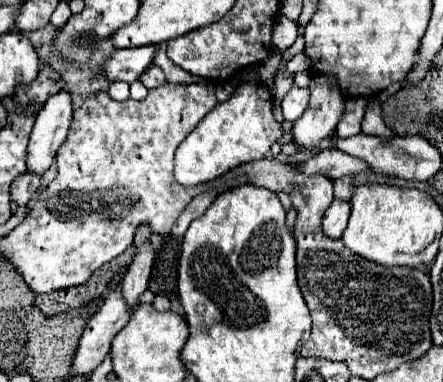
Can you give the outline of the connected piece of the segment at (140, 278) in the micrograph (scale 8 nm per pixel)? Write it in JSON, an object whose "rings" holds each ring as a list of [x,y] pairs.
{"rings":[[[138,226],[138,234],[134,238],[134,246],[136,246],[138,254],[134,256],[130,270],[128,270],[128,274],[124,276],[124,282],[122,282],[122,292],[124,292],[124,298],[130,306],[136,306],[138,296],[148,288],[150,268],[152,268],[152,262],[154,262],[154,250],[148,242],[150,236],[152,236],[150,226]]]}

